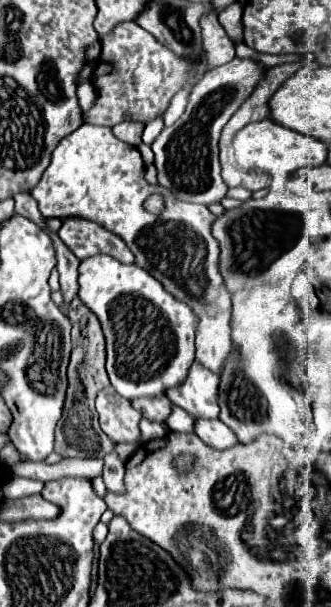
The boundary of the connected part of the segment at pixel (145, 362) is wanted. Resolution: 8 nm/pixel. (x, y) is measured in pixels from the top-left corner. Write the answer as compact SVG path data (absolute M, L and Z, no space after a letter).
M109 255L79 263L77 297L99 319L107 343L107 375L111 387L125 399L157 397L187 377L195 359L195 315L169 295L145 269L123 265Z

